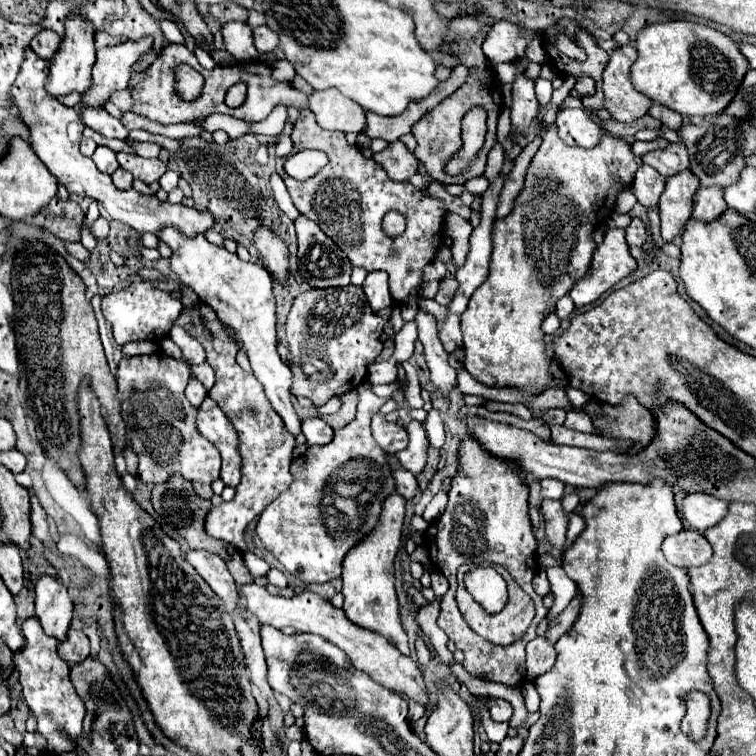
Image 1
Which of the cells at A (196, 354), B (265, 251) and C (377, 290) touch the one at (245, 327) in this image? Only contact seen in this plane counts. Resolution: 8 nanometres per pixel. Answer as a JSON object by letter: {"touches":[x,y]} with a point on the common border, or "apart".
{"A":"apart","B":{"touches":[266,269]},"C":"apart"}

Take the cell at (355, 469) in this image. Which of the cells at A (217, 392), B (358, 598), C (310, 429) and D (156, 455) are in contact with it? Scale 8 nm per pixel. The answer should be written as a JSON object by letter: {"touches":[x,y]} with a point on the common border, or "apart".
{"A":{"touches":[280,492]},"B":{"touches":[367,535]},"C":{"touches":[324,444]},"D":"apart"}

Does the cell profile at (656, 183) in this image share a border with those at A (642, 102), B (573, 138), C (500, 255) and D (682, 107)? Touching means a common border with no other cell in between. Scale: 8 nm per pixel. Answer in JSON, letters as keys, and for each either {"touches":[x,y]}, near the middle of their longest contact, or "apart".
{"A":"apart","B":"apart","C":{"touches":[634,174]},"D":"apart"}

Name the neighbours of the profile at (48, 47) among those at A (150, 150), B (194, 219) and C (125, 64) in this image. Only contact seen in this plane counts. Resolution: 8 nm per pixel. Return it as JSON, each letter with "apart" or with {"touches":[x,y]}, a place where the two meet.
{"A":"apart","B":{"touches":[38,55]},"C":"apart"}

